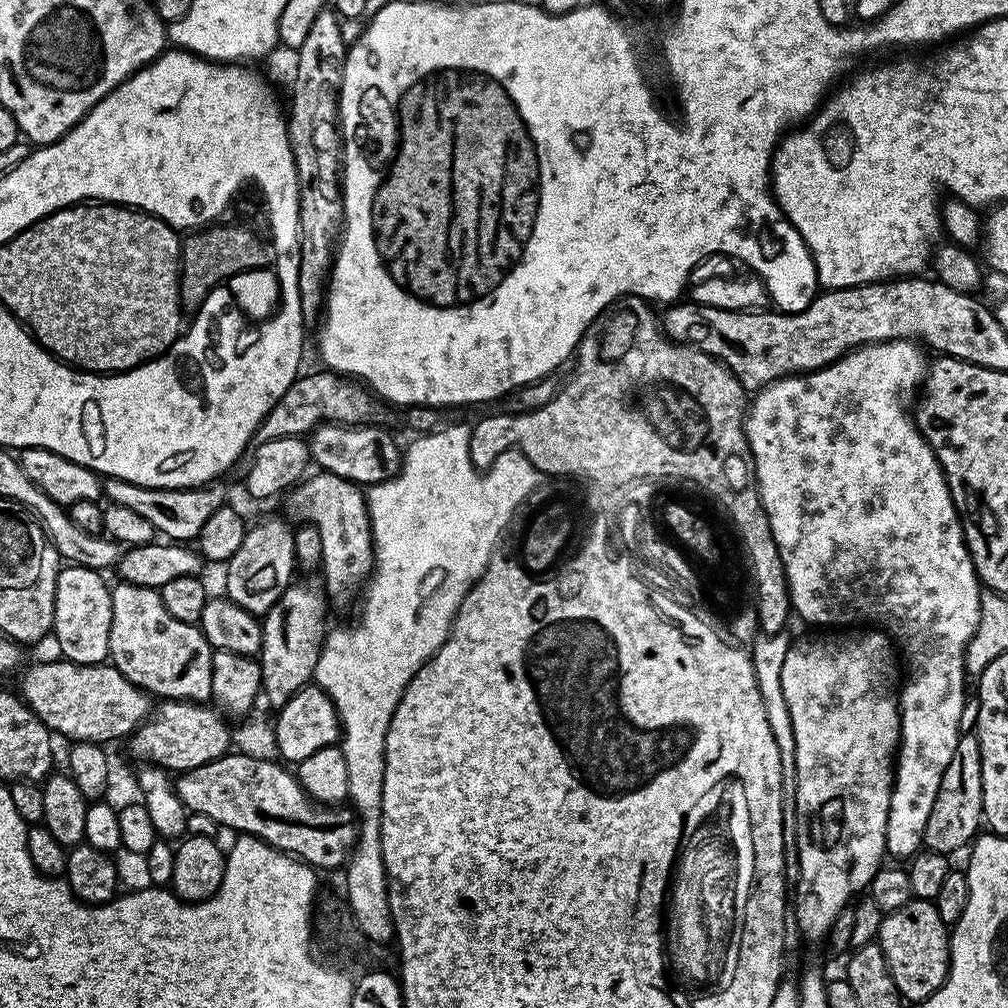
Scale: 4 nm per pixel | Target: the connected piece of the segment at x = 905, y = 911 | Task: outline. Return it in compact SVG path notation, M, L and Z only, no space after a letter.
M913 898L906 906L885 915L880 924L878 943L886 958L886 966L894 978L894 986L905 1001L930 998L930 994L944 985L950 959L949 939L949 925L942 922L933 901Z

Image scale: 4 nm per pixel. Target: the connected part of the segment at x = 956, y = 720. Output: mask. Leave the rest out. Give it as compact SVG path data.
M887 340L881 344L866 344L862 348L855 348L854 351L846 353L842 359L835 360L825 368L819 368L817 372L785 376L784 379L775 380L773 384L759 389L753 395L756 396L753 400L751 397L744 418L744 433L748 439L748 448L752 452L752 467L756 473L760 501L766 510L766 518L770 522L770 530L774 534L774 542L778 546L778 554L782 558L782 566L788 579L791 611L795 615L797 612L808 624L821 624L824 630L844 630L849 626L875 626L879 631L891 636L895 647L903 653L902 660L906 665L906 671L903 673L902 683L898 689L900 747L898 759L894 764L892 797L886 818L886 852L889 857L905 856L905 858L911 858L921 851L926 834L926 821L930 819L934 798L938 798L938 786L942 786L942 774L946 774L946 766L950 766L950 758L954 755L962 735L960 719L964 716L964 680L966 681L964 651L970 638L974 638L974 630L978 630L982 591L982 585L974 570L974 562L964 541L960 516L956 513L956 507L950 498L950 490L942 466L924 435L917 430L915 419L910 415L910 405L917 395L916 387L919 384L921 387L926 376L923 351L925 352L925 349L919 343L910 340Z

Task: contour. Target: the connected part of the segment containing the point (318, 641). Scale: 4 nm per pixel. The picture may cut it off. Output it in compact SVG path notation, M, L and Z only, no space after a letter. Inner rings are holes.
M319 579L300 580L289 584L288 589L274 602L274 606L262 618L264 629L262 630L262 646L258 661L261 668L262 696L268 699L268 704L272 710L278 710L298 694L304 685L309 683L316 675L318 658L320 657L320 647L324 645L326 627L324 628L324 619L328 616L330 601L326 595L326 588Z

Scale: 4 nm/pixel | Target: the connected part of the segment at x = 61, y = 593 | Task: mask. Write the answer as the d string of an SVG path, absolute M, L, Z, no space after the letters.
M79 566L61 567L58 582L54 590L54 622L52 632L56 636L56 644L60 647L59 655L75 664L102 664L109 659L110 626L112 625L112 588L103 580L101 573L95 568Z

